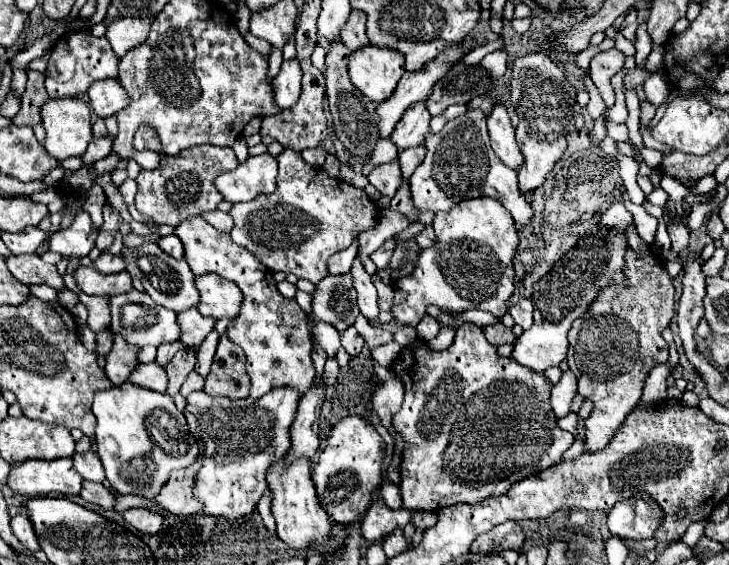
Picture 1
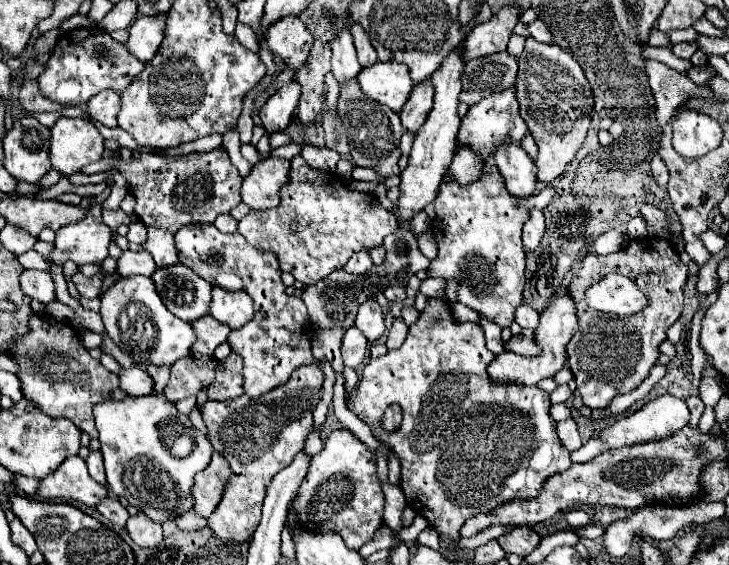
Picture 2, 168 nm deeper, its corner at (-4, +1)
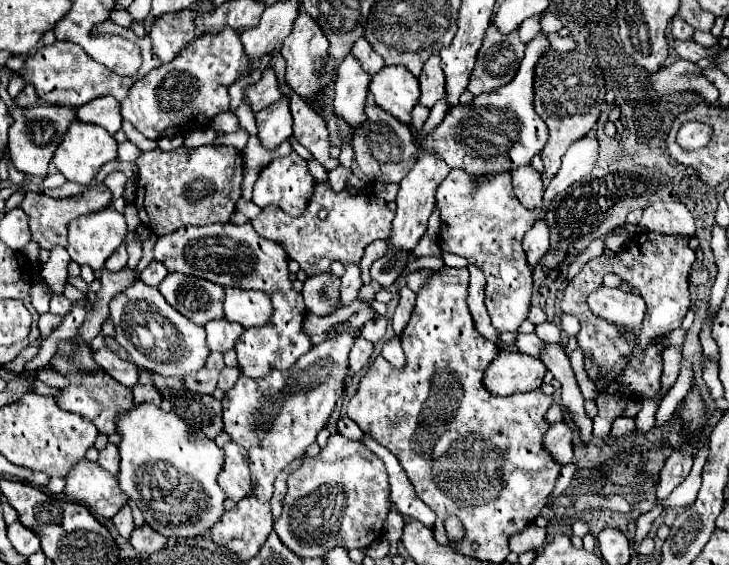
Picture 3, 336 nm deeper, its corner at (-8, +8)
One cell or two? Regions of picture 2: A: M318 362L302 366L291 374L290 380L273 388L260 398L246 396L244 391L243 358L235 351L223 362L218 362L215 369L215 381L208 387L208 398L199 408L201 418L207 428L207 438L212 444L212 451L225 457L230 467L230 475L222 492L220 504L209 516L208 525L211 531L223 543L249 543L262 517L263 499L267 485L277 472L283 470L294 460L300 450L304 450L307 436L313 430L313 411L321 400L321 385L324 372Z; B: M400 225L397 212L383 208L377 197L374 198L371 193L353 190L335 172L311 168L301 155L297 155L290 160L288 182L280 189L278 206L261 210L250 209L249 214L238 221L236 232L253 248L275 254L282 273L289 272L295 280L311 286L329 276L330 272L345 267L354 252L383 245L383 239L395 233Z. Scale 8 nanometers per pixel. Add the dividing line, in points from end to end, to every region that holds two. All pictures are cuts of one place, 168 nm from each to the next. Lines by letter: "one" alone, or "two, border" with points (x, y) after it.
A: two, border (244, 394), (228, 399), (209, 399)
B: one

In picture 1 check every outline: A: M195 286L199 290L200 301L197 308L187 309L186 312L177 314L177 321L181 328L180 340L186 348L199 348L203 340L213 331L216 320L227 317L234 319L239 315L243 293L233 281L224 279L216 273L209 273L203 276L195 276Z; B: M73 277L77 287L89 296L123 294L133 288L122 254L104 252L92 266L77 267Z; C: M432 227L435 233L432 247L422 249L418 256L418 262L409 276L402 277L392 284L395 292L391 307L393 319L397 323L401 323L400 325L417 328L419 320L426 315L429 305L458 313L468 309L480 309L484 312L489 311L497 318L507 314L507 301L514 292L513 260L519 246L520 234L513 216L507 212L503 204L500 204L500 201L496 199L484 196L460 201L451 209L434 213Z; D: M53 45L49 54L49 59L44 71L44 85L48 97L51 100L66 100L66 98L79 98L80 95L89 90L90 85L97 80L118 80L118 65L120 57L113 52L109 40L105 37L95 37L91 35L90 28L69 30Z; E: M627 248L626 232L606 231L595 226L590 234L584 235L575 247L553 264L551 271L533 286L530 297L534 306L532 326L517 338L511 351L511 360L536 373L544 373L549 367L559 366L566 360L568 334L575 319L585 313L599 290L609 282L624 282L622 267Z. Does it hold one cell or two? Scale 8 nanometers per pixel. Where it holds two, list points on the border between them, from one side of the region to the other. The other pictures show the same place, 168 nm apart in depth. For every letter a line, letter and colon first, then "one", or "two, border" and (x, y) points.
A: two, border (195, 308), (203, 315), (212, 316), (216, 319)
B: two, border (91, 266), (106, 273), (125, 270)
C: one
D: one
E: one

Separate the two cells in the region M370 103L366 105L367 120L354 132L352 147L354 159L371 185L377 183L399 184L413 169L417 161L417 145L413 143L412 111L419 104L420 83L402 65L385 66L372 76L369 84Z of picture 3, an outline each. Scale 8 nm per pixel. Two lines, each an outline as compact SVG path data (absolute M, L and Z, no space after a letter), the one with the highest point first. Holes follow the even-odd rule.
M402 65L385 66L372 76L368 96L371 103L411 127L412 111L419 104L420 83Z
M373 103L366 105L365 115L367 120L363 123L358 132L354 132L352 147L354 159L359 165L360 171L364 174L366 181L371 185L377 183L399 184L403 177L413 169L417 161L417 145L413 143L414 131L408 126L400 123L390 113L386 113Z

